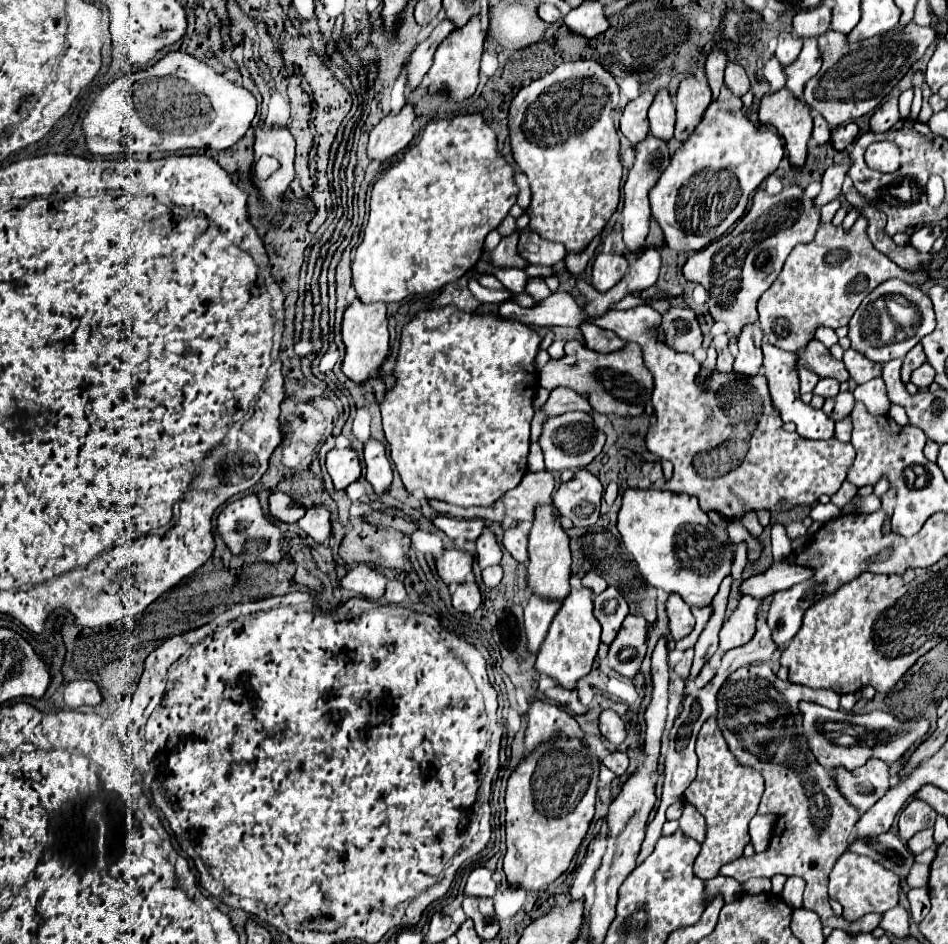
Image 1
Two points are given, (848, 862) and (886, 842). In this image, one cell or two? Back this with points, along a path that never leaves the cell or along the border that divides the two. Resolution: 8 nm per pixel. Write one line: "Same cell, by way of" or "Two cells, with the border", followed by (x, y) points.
Two cells, with the border (847, 849), (850, 852), (878, 861), (878, 864), (881, 864), (885, 869), (889, 869), (889, 871), (900, 875), (902, 878)

